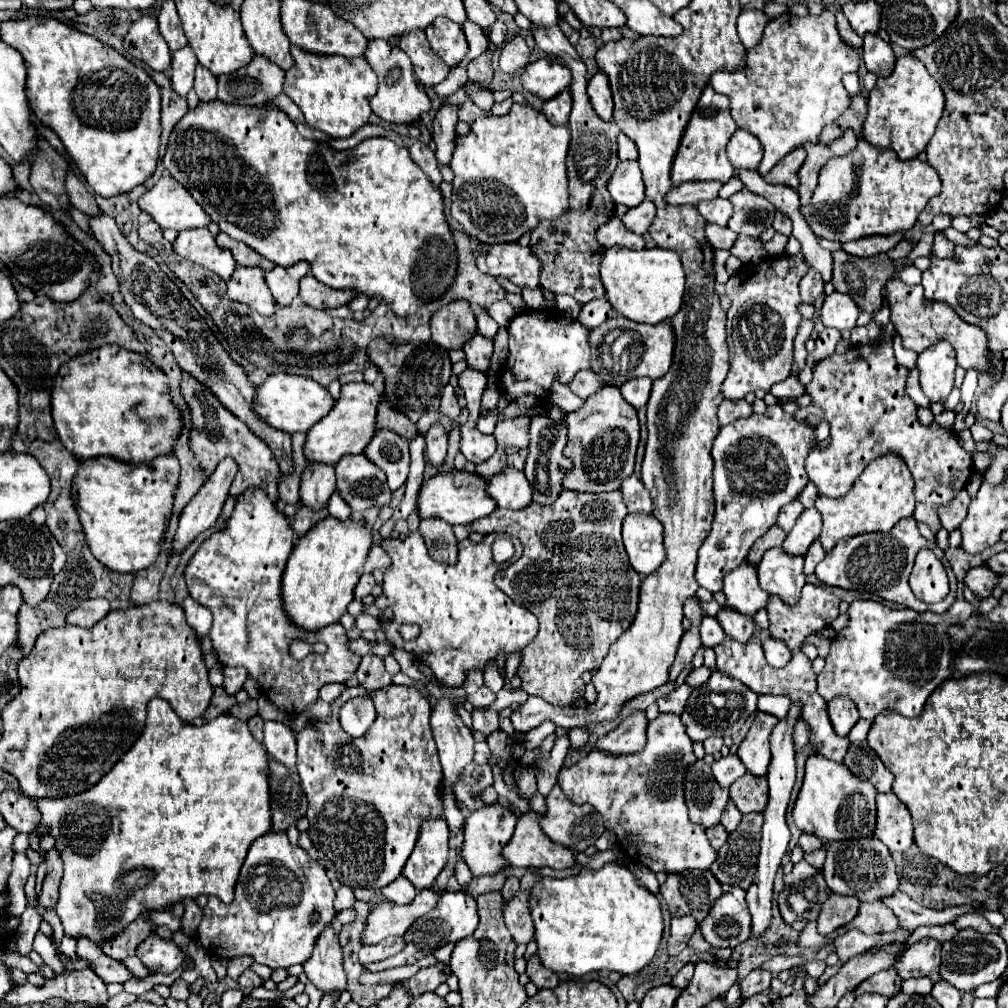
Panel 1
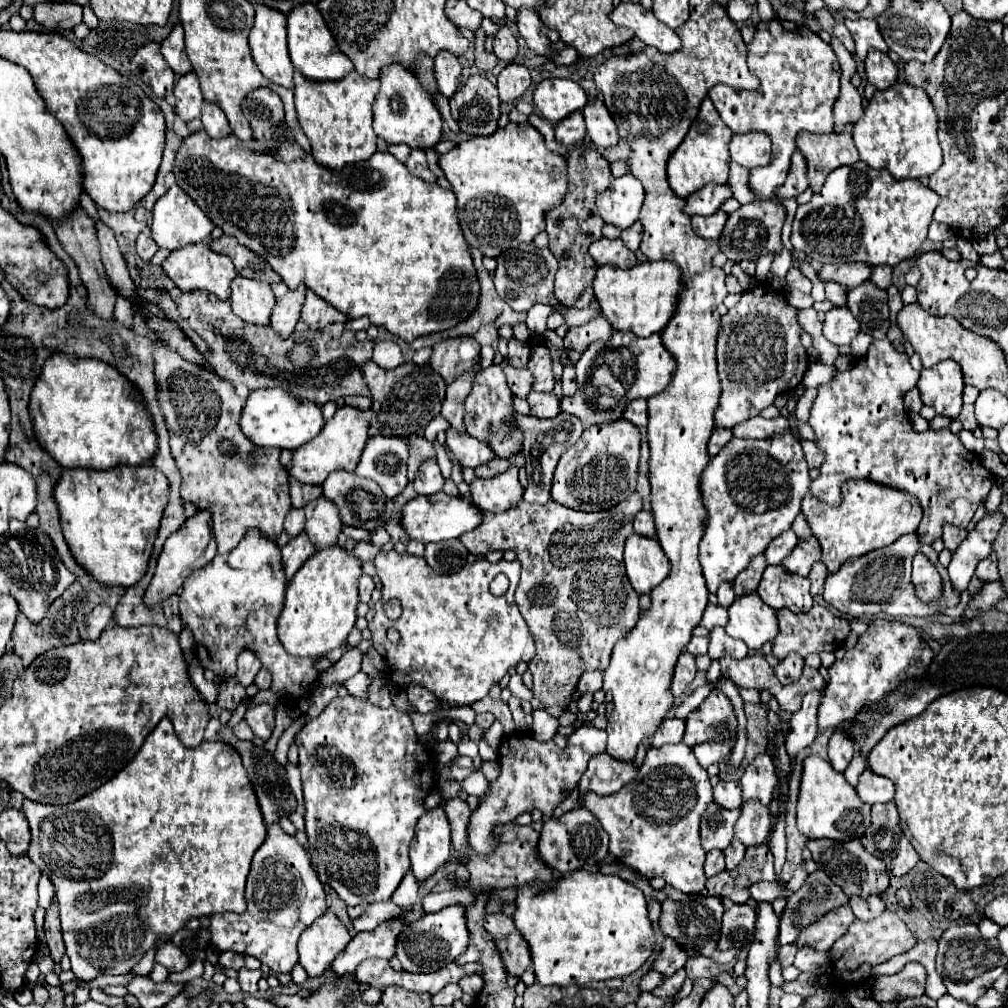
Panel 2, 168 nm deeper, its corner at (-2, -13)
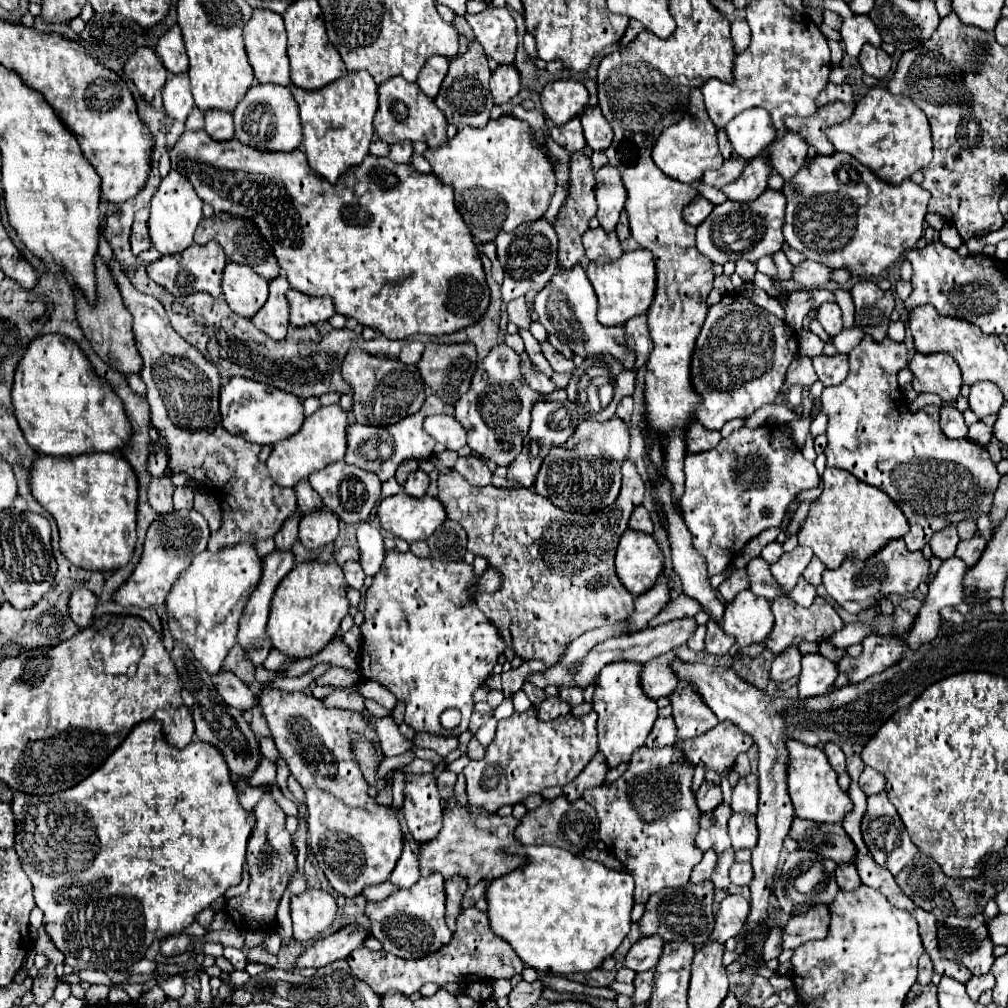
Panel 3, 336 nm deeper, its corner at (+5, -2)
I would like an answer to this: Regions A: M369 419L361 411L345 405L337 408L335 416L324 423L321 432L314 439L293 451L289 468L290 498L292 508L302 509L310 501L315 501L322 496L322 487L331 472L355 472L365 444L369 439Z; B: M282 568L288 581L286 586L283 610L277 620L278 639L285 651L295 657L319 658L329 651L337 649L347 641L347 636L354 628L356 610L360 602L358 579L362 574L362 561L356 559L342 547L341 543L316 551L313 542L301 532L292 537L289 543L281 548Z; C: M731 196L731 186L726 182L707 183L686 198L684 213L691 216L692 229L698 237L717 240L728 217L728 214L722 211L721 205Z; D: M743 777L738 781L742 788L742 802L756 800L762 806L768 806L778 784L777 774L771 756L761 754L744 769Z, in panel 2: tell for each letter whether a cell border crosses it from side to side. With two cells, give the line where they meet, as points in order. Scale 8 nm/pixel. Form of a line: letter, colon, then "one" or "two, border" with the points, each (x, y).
A: two, border (291, 479), (299, 483), (319, 486)
B: two, border (316, 552), (294, 573), (288, 582)
C: two, border (720, 208), (708, 214), (693, 214), (691, 216)
D: one

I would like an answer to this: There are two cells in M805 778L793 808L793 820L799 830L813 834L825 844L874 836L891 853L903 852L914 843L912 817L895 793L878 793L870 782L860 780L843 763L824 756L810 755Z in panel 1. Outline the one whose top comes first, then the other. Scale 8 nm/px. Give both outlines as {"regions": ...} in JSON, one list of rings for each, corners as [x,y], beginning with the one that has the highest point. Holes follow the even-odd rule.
{"regions":[[[[820,755],[809,756],[804,775],[803,785],[792,812],[799,830],[817,836],[825,844],[874,836],[878,792],[870,782],[857,778],[845,764],[832,762]]],[[[893,792],[877,793],[876,805],[874,837],[881,840],[891,853],[908,850],[914,843],[914,829],[907,806]]]]}

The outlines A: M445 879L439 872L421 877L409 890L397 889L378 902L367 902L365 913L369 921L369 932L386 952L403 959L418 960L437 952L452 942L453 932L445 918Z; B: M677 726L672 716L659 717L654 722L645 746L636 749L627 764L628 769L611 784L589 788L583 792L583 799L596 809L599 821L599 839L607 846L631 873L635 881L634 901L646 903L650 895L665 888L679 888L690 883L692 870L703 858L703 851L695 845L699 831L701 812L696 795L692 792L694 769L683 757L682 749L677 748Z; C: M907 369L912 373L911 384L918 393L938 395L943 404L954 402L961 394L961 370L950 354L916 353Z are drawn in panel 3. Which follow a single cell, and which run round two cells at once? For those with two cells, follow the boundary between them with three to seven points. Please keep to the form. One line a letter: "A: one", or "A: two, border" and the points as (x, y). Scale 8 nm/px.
A: one
B: two, border (674, 745), (664, 745), (656, 748), (645, 746)
C: one

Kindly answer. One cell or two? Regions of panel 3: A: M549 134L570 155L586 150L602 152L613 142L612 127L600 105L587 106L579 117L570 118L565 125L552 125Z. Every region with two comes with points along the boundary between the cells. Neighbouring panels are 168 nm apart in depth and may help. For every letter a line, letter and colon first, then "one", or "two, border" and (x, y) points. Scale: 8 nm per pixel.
A: two, border (579, 117), (583, 133), (587, 149)

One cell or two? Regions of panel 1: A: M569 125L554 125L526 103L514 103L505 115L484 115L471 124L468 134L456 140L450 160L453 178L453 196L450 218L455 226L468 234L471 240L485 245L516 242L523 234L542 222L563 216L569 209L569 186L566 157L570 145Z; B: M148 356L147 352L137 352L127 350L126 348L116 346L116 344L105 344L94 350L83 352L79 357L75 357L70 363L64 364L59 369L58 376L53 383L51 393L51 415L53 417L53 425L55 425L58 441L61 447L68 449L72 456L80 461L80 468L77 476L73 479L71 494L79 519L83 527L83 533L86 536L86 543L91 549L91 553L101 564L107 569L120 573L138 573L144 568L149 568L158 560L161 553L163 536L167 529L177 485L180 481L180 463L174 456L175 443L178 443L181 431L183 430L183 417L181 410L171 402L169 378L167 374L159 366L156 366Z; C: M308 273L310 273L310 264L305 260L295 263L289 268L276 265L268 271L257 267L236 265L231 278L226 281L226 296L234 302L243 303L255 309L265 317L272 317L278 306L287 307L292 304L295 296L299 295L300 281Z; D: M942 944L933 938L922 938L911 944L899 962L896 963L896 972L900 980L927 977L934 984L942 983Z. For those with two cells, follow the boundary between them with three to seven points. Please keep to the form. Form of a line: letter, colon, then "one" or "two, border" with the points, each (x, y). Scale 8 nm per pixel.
A: one
B: two, border (173, 454), (159, 455), (150, 462), (139, 464), (120, 462), (106, 455), (80, 461)
C: two, border (264, 271), (266, 286), (278, 305)
D: one

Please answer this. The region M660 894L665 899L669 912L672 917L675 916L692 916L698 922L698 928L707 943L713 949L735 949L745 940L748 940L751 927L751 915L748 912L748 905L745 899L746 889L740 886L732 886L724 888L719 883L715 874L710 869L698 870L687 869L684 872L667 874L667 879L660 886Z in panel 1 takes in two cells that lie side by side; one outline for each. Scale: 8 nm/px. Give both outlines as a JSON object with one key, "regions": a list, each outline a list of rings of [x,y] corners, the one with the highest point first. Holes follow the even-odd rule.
{"regions":[[[[687,869],[667,874],[667,879],[660,886],[660,894],[672,917],[692,916],[698,923],[707,917],[713,903],[724,891],[725,888],[710,869]]],[[[743,887],[725,888],[707,917],[698,923],[703,938],[713,949],[733,950],[748,940],[751,915],[745,897],[746,889]]]]}

